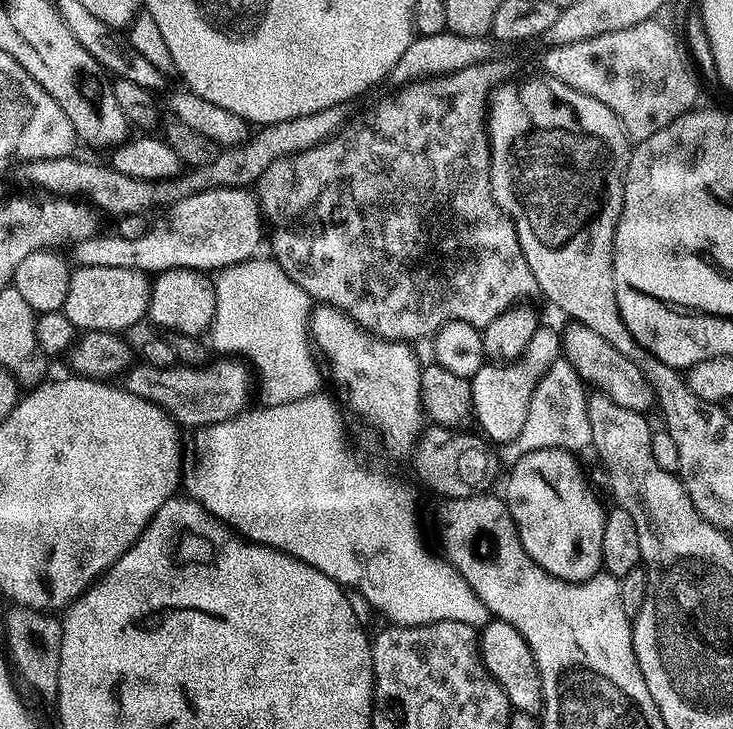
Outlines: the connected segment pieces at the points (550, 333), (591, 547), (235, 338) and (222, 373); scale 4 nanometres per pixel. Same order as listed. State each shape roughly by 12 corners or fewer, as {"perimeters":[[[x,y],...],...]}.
{"perimeters":[[[542,326],[524,352],[473,374],[474,420],[503,446],[522,430],[535,388],[561,359]],[[525,454],[502,499],[559,580],[602,568],[606,515],[577,457]],[[275,259],[217,273],[208,338],[266,406],[321,391],[314,301]],[[240,358],[159,368],[140,362],[126,387],[191,430],[249,407]]]}

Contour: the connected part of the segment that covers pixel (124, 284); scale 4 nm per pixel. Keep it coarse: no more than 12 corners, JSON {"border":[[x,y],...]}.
{"border":[[77,267],[62,311],[81,333],[148,316],[149,277]]}

